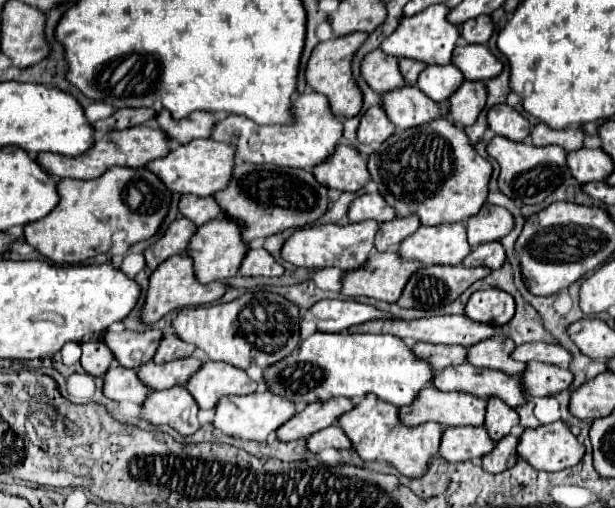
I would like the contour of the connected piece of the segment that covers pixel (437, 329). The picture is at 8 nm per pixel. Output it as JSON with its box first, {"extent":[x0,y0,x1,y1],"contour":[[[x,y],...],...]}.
{"extent":[348,315,494,346],"contour":[[[440,315],[420,320],[376,320],[376,322],[364,322],[364,326],[350,326],[348,332],[372,332],[372,334],[394,334],[400,340],[416,340],[416,342],[430,342],[430,344],[460,344],[460,346],[472,346],[484,338],[494,336],[494,326],[478,324],[468,320],[465,315]]]}

